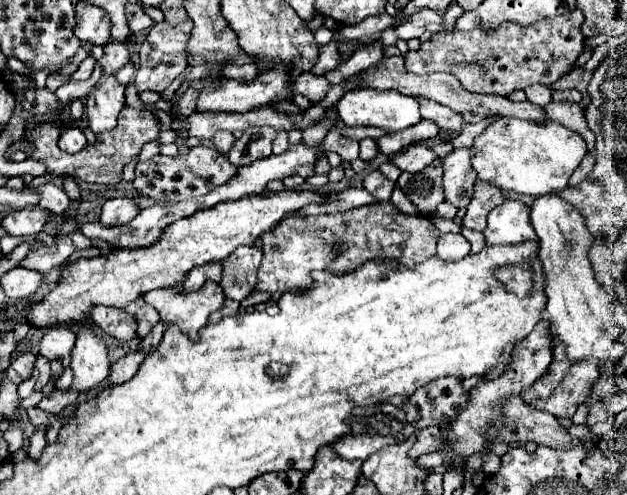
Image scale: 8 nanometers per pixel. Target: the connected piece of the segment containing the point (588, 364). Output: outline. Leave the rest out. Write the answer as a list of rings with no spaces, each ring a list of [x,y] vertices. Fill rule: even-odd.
[[[588,358],[586,362],[576,362],[570,366],[570,372],[552,392],[552,396],[532,402],[530,408],[548,410],[558,418],[572,418],[578,404],[582,404],[590,396],[592,384],[596,382],[598,374],[598,362],[594,358]]]

